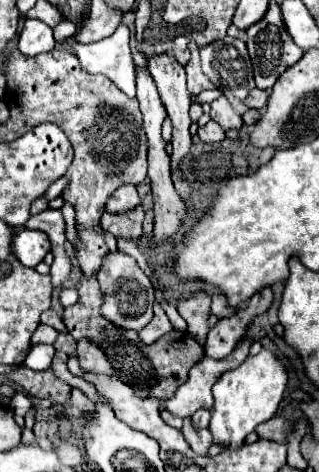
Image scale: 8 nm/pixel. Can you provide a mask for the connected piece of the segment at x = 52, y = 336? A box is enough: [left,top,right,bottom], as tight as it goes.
[31,324,58,345]

